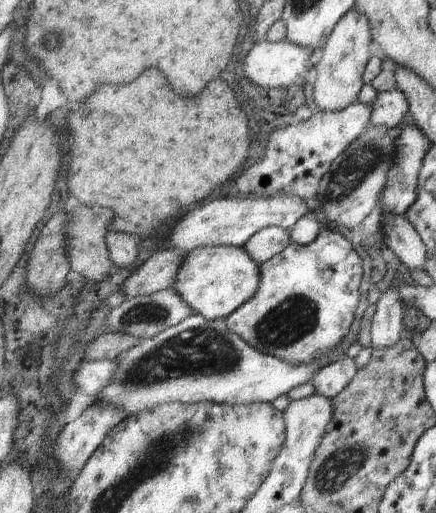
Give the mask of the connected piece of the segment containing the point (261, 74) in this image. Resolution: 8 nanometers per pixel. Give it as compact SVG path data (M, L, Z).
M265 39L255 43L244 57L243 70L248 81L264 89L271 87L291 87L291 85L303 85L304 75L311 67L309 57L313 50L305 49L285 39L280 42L270 42Z

